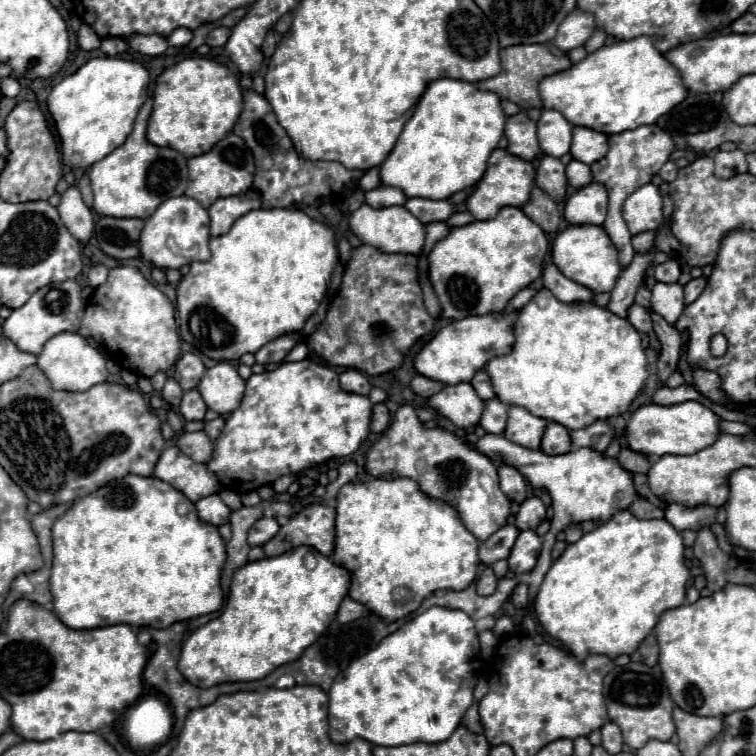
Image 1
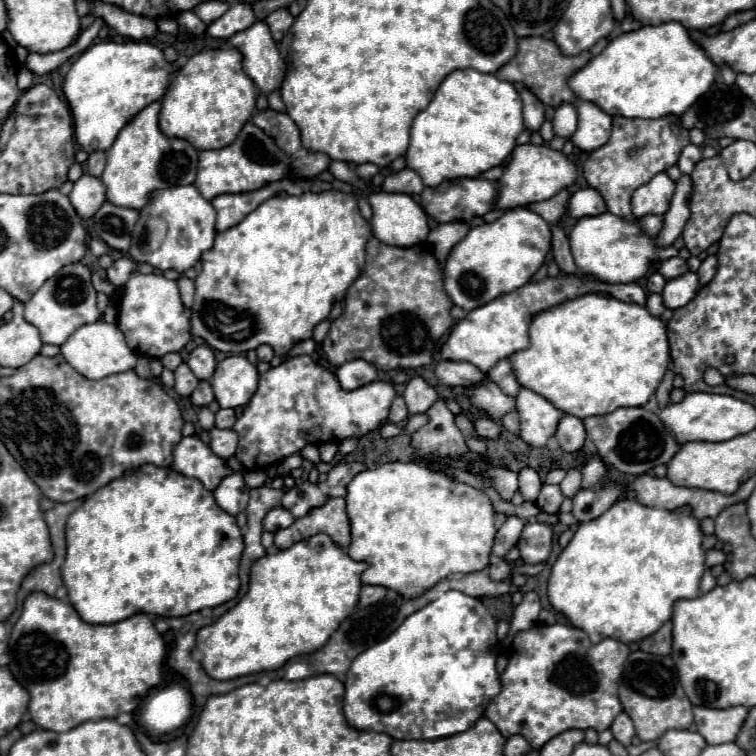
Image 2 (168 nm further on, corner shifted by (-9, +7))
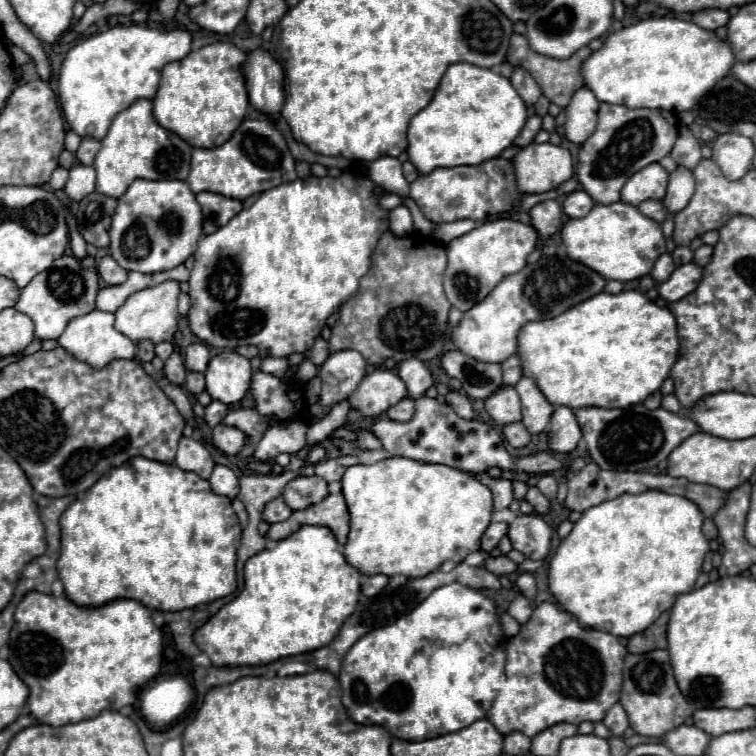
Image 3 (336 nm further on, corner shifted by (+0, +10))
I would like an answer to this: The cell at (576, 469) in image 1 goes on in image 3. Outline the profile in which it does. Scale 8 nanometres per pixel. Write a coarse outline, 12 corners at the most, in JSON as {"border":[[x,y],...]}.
{"border":[[450,390],[446,402],[462,418],[474,418],[472,404],[464,394]]}

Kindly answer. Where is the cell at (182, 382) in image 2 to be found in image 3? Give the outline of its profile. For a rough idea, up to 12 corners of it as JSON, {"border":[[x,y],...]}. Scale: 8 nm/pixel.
{"border":[[178,352],[164,362],[166,378],[182,386],[186,366]]}

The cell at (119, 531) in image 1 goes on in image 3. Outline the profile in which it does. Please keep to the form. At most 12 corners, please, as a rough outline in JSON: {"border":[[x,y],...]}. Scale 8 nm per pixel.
{"border":[[142,456],[60,518],[78,606],[236,590],[242,528],[208,480]]}

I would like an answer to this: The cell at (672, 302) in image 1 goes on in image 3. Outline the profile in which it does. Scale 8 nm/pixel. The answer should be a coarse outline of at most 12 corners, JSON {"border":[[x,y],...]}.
{"border":[[682,264],[658,292],[666,302],[696,290],[702,268]]}

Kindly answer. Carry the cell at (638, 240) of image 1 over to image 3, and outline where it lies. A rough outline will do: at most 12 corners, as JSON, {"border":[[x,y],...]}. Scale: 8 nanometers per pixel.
{"border":[[646,200],[638,210],[656,222],[664,222],[668,210],[662,200]]}

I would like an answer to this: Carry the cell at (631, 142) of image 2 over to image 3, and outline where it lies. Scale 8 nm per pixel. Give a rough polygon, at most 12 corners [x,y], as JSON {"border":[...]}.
{"border":[[600,104],[576,176],[598,204],[678,138],[662,110]]}

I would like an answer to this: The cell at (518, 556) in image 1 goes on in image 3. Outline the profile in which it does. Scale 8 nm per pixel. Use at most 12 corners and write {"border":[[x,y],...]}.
{"border":[[538,514],[508,526],[512,546],[530,560],[550,552],[552,528]]}

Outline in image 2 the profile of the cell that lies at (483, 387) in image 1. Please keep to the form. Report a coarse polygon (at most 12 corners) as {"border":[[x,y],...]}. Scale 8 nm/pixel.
{"border":[[507,359],[499,361],[489,377],[505,395],[517,397],[521,385]]}

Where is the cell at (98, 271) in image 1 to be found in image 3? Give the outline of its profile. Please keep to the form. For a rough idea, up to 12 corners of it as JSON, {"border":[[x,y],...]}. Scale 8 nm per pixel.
{"border":[[104,256],[98,274],[104,284],[124,284],[128,272]]}

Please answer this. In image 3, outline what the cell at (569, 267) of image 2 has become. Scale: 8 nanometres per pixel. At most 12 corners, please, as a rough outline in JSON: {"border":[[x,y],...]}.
{"border":[[556,200],[530,210],[532,226],[544,238],[560,228],[562,210]]}

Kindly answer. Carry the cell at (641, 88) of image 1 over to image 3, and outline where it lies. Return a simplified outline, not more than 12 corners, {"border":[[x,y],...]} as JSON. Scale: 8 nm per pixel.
{"border":[[676,16],[612,32],[582,64],[600,102],[684,112],[736,58]]}

